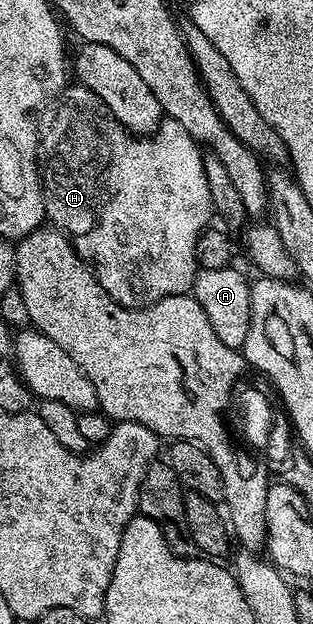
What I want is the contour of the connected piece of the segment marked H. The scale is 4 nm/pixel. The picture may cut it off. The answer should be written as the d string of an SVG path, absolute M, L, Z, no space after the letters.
M67 85L62 88L59 95L55 95L41 108L36 119L36 130L38 133L38 169L42 180L42 198L46 205L46 219L70 240L74 252L94 272L99 285L108 293L108 297L112 297L125 307L145 307L146 304L155 303L157 299L163 299L169 295L187 294L193 288L194 276L200 270L197 261L197 241L203 231L211 226L210 219L212 220L214 210L212 197L208 193L208 177L204 177L202 161L204 153L200 144L188 133L188 129L184 129L180 121L166 117L155 128L153 134L135 137L113 116L96 93L81 85Z

